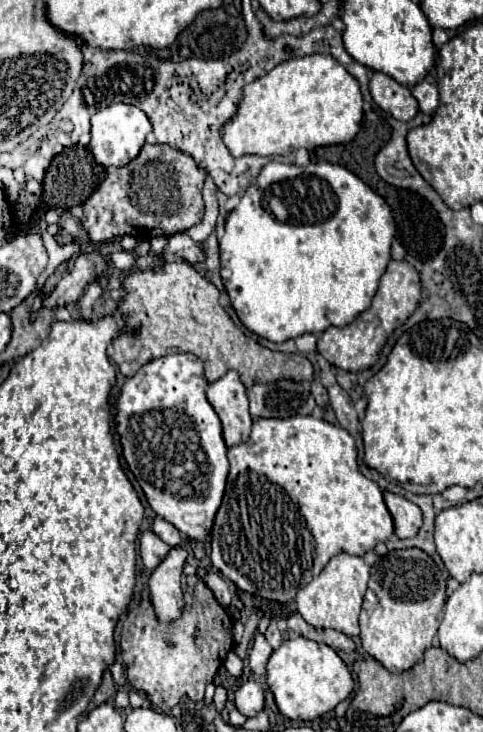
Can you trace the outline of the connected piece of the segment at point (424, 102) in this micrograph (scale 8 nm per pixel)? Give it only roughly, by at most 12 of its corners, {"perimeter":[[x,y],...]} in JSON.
{"perimeter":[[433,74],[411,88],[421,112],[433,114],[437,100],[437,82]]}

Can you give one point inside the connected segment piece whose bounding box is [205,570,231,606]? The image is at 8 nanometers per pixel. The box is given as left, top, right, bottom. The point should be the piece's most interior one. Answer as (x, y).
(212, 579)

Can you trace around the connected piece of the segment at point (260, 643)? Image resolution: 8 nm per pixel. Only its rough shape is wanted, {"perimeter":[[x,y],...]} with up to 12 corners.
{"perimeter":[[255,634],[249,666],[255,676],[265,676],[273,648],[263,634]]}

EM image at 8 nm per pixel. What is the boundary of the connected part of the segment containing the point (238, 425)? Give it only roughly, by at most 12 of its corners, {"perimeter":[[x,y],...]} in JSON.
{"perimeter":[[235,370],[207,386],[227,446],[251,434],[245,386]]}

